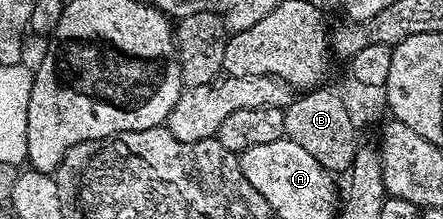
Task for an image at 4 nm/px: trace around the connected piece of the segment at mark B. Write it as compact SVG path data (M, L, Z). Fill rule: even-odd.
M323 85L307 90L284 109L285 138L296 141L296 145L301 145L311 157L316 157L316 161L320 161L326 171L346 173L349 172L360 146L359 132L348 117L345 98L328 88L329 86Z

